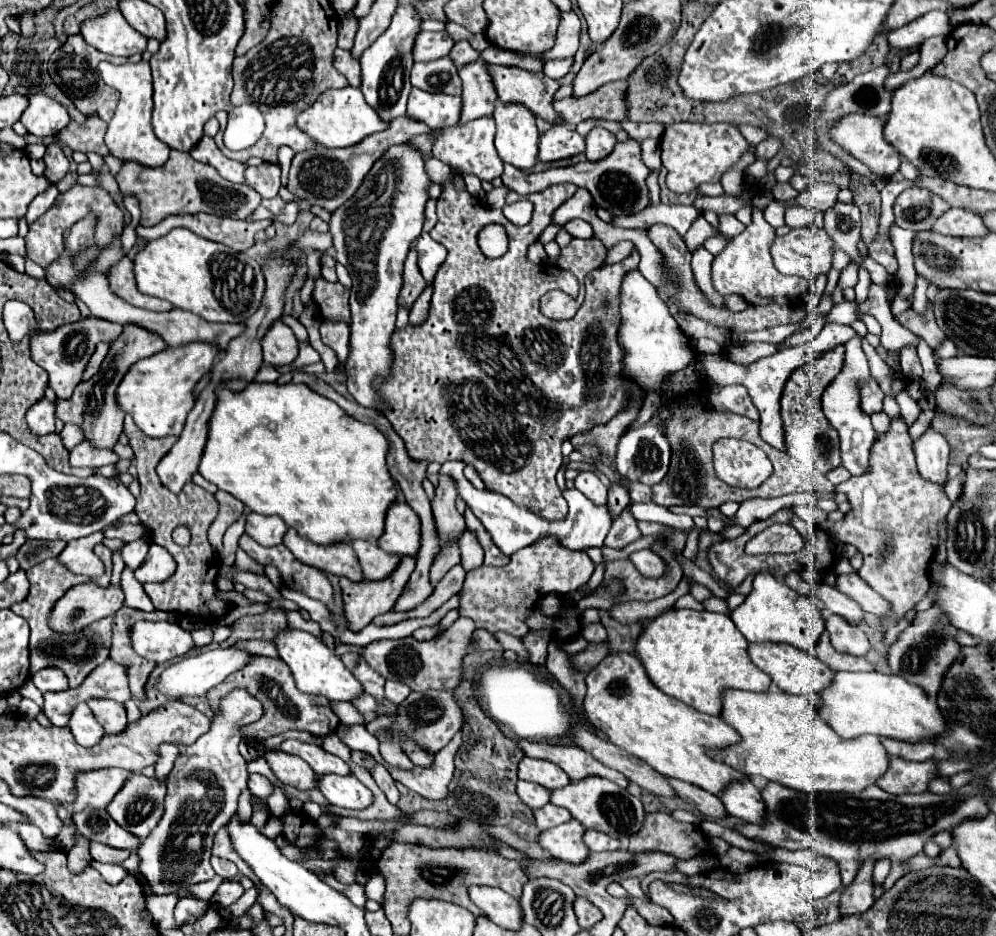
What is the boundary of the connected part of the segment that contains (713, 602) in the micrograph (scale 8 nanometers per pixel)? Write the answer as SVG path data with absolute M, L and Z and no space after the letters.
M716 596L708 598L708 600L704 602L704 608L706 608L706 610L710 610L710 612L730 614L730 610L728 610L728 604L726 604L726 600L720 600L720 598L716 598Z

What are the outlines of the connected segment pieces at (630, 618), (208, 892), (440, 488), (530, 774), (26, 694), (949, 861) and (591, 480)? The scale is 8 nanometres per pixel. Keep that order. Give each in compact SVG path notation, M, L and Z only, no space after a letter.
M682 576L680 584L676 586L676 590L672 590L670 594L658 598L658 600L652 600L652 602L624 602L624 604L618 604L618 606L612 606L610 608L610 618L614 618L616 622L620 624L632 624L640 618L654 618L658 614L662 614L664 610L672 608L674 602L688 594L690 592L690 582L692 578L690 576Z
M215 875L215 877L211 880L200 882L198 884L188 884L186 888L191 890L191 892L194 893L196 897L205 901L209 901L222 882L223 878Z
M440 474L438 486L436 486L436 496L432 500L432 510L434 510L438 534L442 536L442 546L448 540L454 540L454 538L458 540L466 526L464 516L458 514L458 510L456 510L456 504L454 504L456 496L458 496L458 490L456 490L454 478Z
M528 756L522 758L518 776L520 776L520 780L540 784L548 790L556 790L556 788L570 784L568 774L560 766L556 766L548 760L536 760L536 758L528 758Z
M31 678L18 691L24 698L33 700L40 708L43 707L43 694L35 687Z
M954 848L942 850L942 854L938 856L938 864L942 864L942 866L962 866L962 862L960 862L960 858L958 858Z
M586 470L586 472L580 472L578 478L574 480L574 488L580 490L588 500L592 500L596 506L604 506L608 502L608 490L606 486L600 482L600 478Z

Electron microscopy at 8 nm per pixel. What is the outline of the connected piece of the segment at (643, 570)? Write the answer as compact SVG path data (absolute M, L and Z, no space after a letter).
M638 550L630 554L630 560L634 562L634 566L640 570L640 574L646 574L648 578L662 574L662 570L666 570L666 566L662 566L662 560L650 550Z

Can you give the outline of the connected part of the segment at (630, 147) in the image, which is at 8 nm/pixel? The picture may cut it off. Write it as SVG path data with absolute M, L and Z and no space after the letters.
M628 138L624 142L618 142L616 148L612 150L612 154L608 158L604 158L602 162L582 162L582 164L568 166L568 168L550 168L540 174L528 174L510 164L504 164L502 182L504 182L504 186L508 186L508 190L518 192L518 194L542 192L544 188L548 188L552 184L572 182L580 188L586 188L592 194L596 206L608 210L614 216L626 216L626 214L636 214L650 204L650 194L648 194L648 186L646 186L648 174L650 174L650 170L646 170L644 162L640 158L640 142L634 138Z

